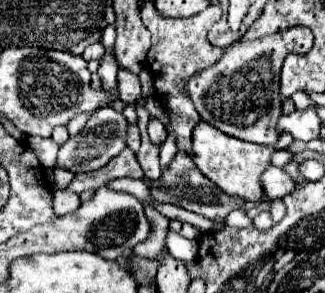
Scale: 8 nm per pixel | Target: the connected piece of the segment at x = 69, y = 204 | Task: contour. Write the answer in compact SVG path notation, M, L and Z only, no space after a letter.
M69 190L53 192L53 208L55 208L57 216L75 212L79 204L81 204L81 200L79 200L79 194L75 194L75 192L69 192Z

